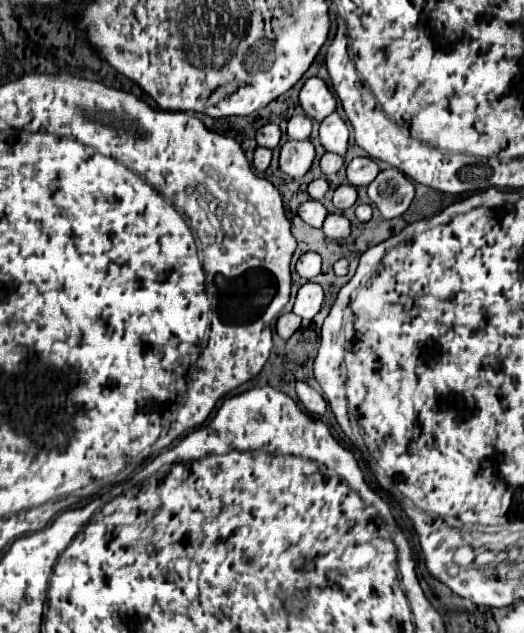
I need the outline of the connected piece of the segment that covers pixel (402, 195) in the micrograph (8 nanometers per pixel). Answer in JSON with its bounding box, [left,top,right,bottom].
[367,169,415,219]

